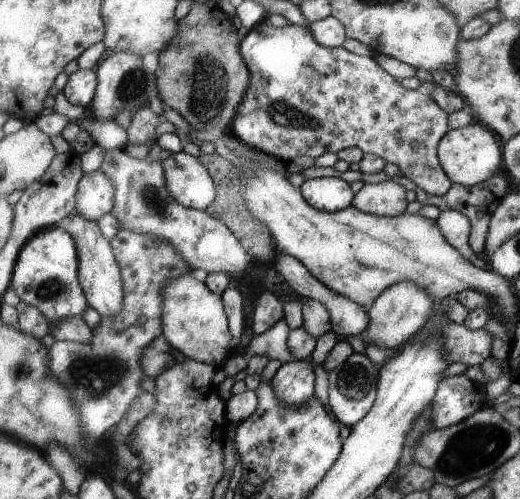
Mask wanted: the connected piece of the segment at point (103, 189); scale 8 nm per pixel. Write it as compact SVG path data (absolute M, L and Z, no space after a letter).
M99 169L86 173L78 192L77 212L100 221L113 210L116 196L117 186L106 172Z

